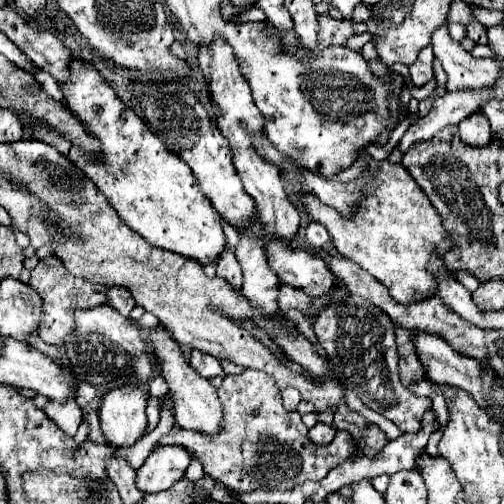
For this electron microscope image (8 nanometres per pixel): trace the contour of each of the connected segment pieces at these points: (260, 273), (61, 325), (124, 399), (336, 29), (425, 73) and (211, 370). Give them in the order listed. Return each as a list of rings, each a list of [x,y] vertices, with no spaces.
[[[240,235],[234,253],[244,271],[242,293],[252,301],[252,305],[262,307],[266,315],[278,315],[276,287],[280,287],[280,281],[268,267],[268,261],[264,261],[264,241],[244,239],[244,235]]]
[[[54,255],[40,259],[40,263],[36,265],[36,269],[30,271],[32,279],[30,279],[30,287],[44,299],[44,327],[40,327],[40,339],[46,345],[54,345],[58,349],[64,349],[66,337],[72,335],[72,331],[76,329],[74,325],[74,311],[76,309],[94,309],[100,305],[108,305],[108,287],[106,285],[96,285],[96,283],[88,283],[86,279],[74,277],[66,271],[66,267],[60,263],[60,259],[56,259]]]
[[[140,387],[114,389],[102,399],[100,427],[108,445],[130,447],[146,433],[146,399]]]
[[[328,13],[318,15],[318,43],[312,53],[318,53],[320,47],[332,47],[332,45],[346,45],[350,37],[354,37],[354,19],[334,19]]]
[[[432,45],[424,47],[416,59],[416,63],[412,63],[408,67],[408,75],[410,75],[410,81],[414,85],[426,85],[434,73],[432,73],[432,61],[434,61],[434,53],[432,53]]]
[[[198,349],[192,351],[192,357],[190,357],[190,365],[206,379],[212,379],[216,375],[222,375],[222,365],[218,359],[214,359],[212,355],[208,353],[202,353]]]

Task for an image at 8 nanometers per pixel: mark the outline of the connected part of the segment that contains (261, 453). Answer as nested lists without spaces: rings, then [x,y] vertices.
[[[244,369],[240,375],[226,375],[222,387],[218,389],[220,403],[224,407],[224,431],[220,435],[208,437],[200,435],[198,431],[186,431],[182,427],[174,427],[170,435],[166,435],[160,445],[182,445],[190,453],[194,453],[202,465],[204,471],[216,481],[220,481],[226,487],[232,487],[234,491],[252,491],[256,487],[294,487],[302,481],[320,481],[326,477],[328,471],[332,471],[340,461],[346,459],[346,455],[354,455],[356,441],[350,437],[348,431],[336,431],[330,445],[316,445],[308,437],[308,427],[302,423],[298,413],[290,413],[282,407],[280,391],[276,383],[272,383],[272,377],[264,371],[256,369]]]

